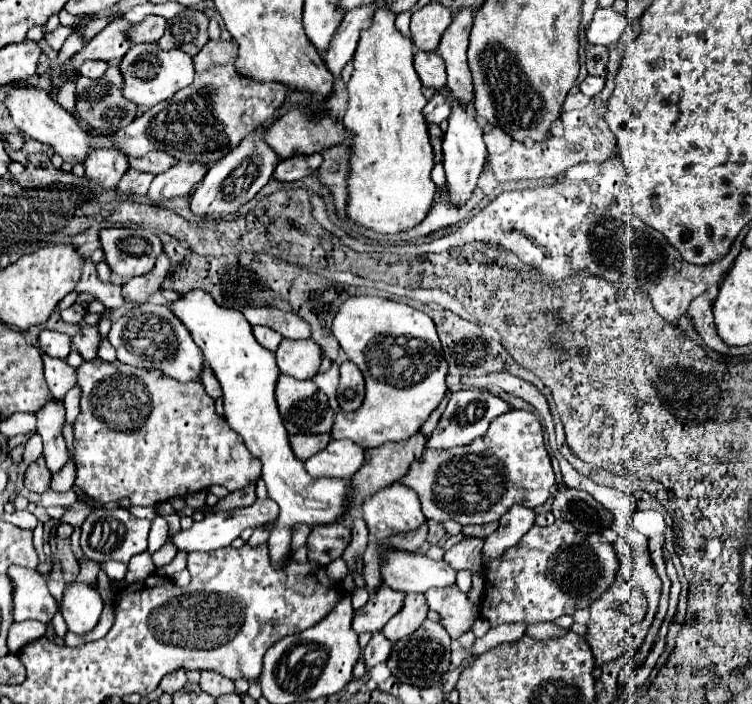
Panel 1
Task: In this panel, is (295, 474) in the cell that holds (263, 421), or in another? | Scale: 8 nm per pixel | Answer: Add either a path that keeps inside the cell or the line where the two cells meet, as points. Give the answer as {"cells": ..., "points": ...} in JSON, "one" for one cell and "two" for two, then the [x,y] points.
{"cells":"one","points":[[288,467]]}

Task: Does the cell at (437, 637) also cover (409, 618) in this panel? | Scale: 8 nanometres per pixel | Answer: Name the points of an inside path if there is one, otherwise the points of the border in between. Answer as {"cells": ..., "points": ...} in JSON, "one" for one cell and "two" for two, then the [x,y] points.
{"cells":"two","points":[[393,642],[412,635],[416,629],[422,626],[422,623],[427,618]]}

